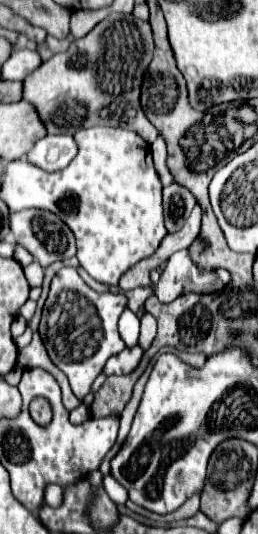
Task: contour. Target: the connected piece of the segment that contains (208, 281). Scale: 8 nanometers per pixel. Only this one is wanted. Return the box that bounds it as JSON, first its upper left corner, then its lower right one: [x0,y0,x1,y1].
[152,251,224,303]

